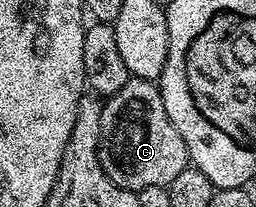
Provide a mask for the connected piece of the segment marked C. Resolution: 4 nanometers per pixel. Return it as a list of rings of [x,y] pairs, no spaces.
[[[130,78],[118,94],[107,97],[103,101],[102,130],[100,131],[100,164],[106,174],[119,188],[139,190],[144,186],[166,186],[182,174],[182,170],[189,167],[186,142],[182,142],[182,134],[174,130],[174,122],[164,109],[162,94],[159,87],[150,80]]]

